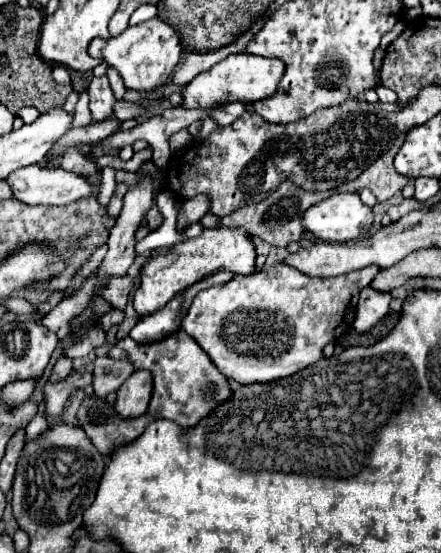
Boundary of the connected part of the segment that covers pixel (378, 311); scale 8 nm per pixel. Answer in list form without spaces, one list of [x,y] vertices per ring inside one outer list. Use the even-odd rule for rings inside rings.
[[[370,286],[360,292],[360,300],[356,306],[356,318],[354,318],[354,330],[358,334],[368,332],[372,326],[376,326],[386,314],[388,314],[390,294],[382,294],[372,290]]]

